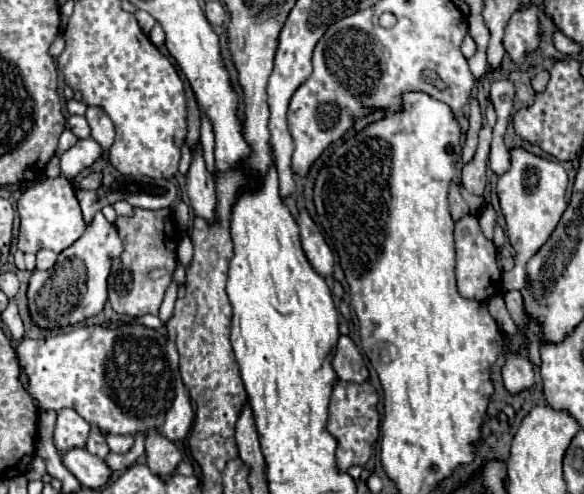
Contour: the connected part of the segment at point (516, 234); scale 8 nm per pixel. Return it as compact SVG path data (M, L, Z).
M512 149L512 167L506 175L498 179L496 185L500 207L508 227L506 235L516 251L513 269L502 275L504 292L512 289L520 291L526 287L526 263L540 251L540 247L550 239L552 231L556 229L566 209L566 197L564 197L566 187L568 187L568 175L560 163L536 157L524 149Z

